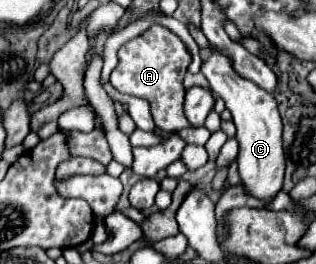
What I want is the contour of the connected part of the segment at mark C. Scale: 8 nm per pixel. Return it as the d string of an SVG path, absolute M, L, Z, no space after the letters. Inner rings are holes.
M212 51L212 57L202 65L202 75L208 79L214 95L220 95L226 103L226 109L232 113L236 125L236 141L240 145L238 169L244 191L260 201L270 203L284 183L284 149L282 149L282 121L278 115L276 101L272 93L262 91L258 85L242 79L230 67L230 59Z

